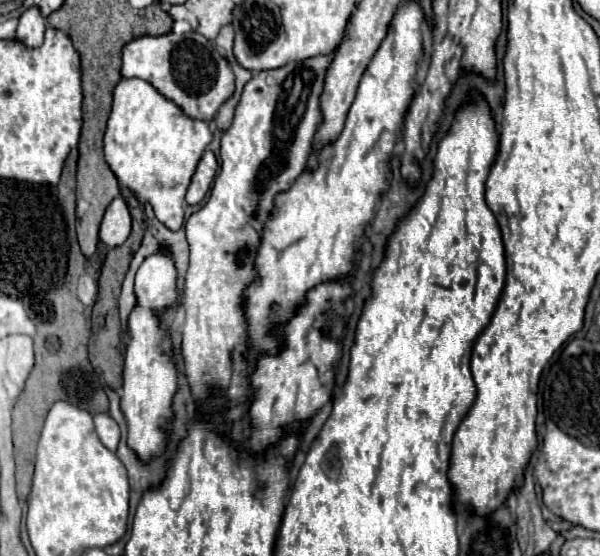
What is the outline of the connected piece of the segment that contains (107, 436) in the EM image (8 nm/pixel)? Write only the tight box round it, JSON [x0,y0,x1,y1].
[93,412,119,452]

